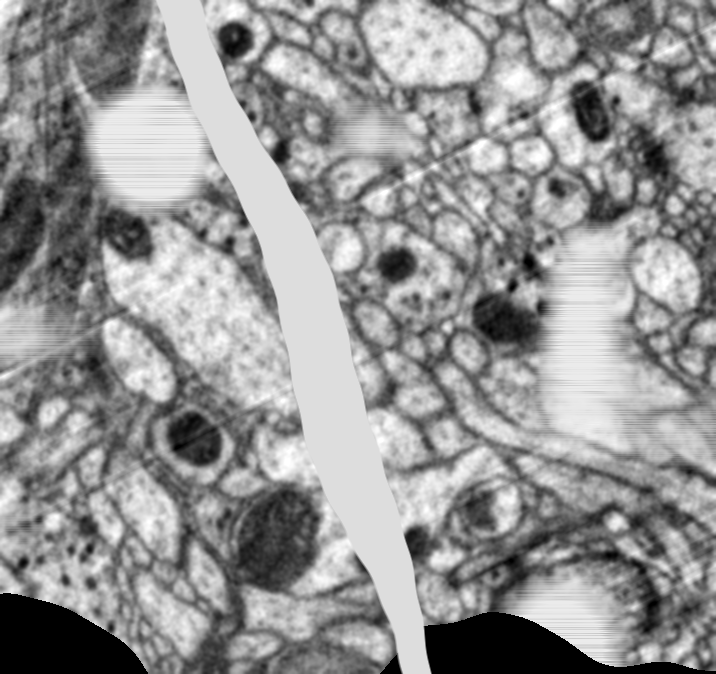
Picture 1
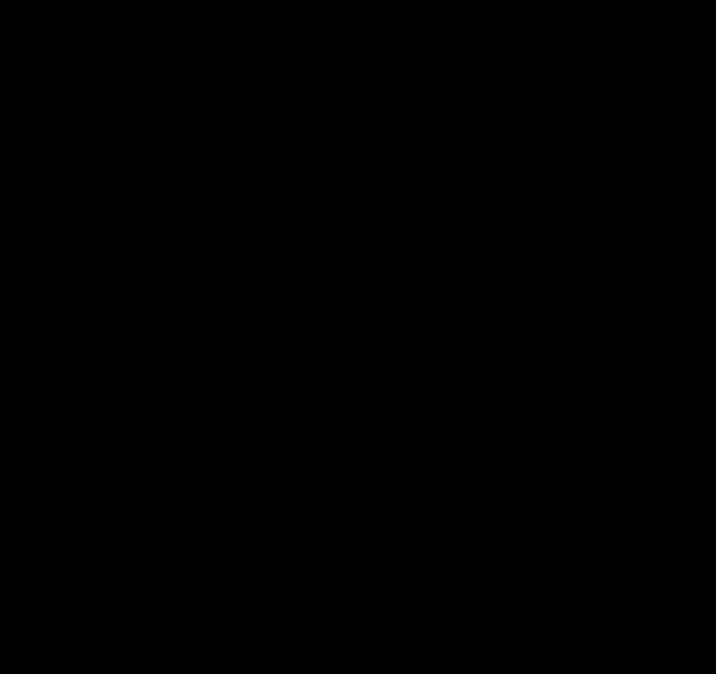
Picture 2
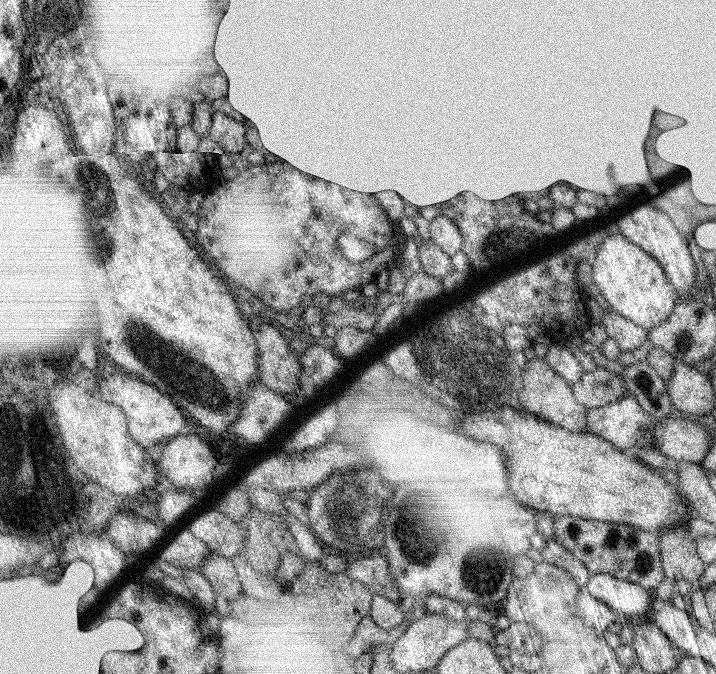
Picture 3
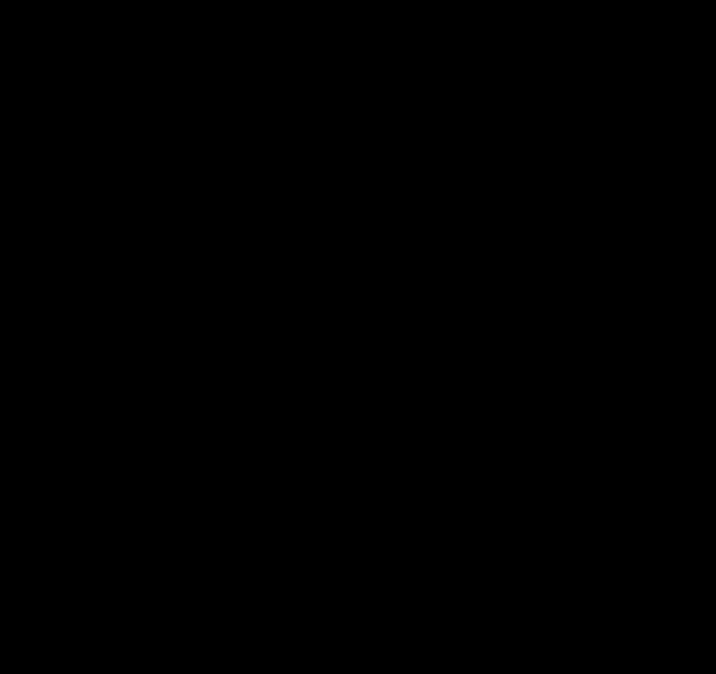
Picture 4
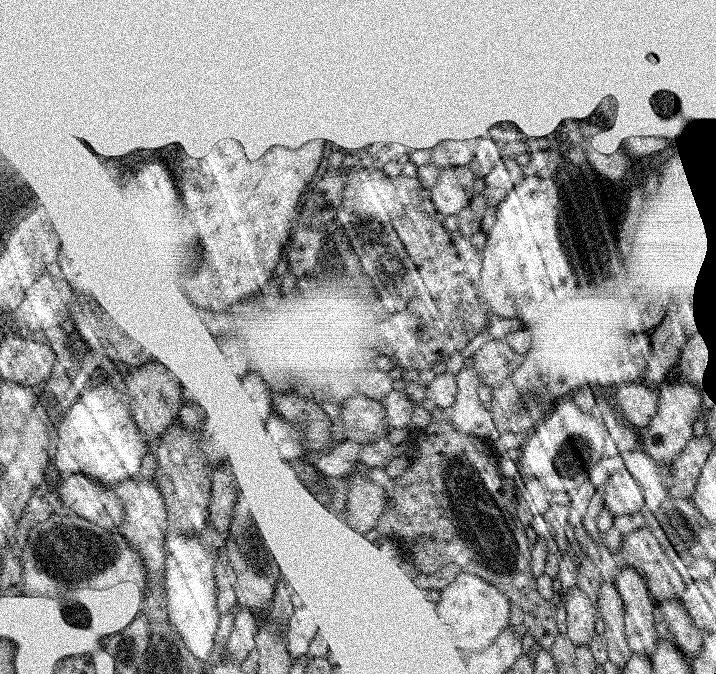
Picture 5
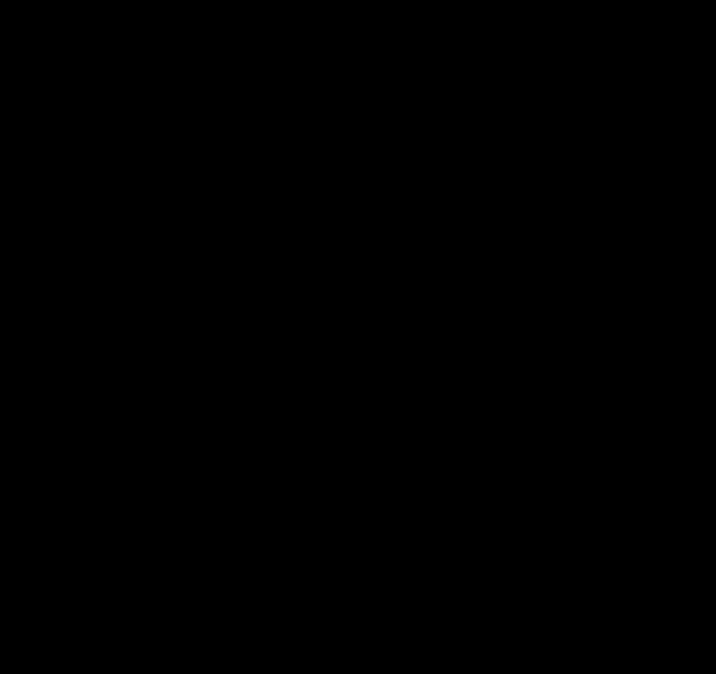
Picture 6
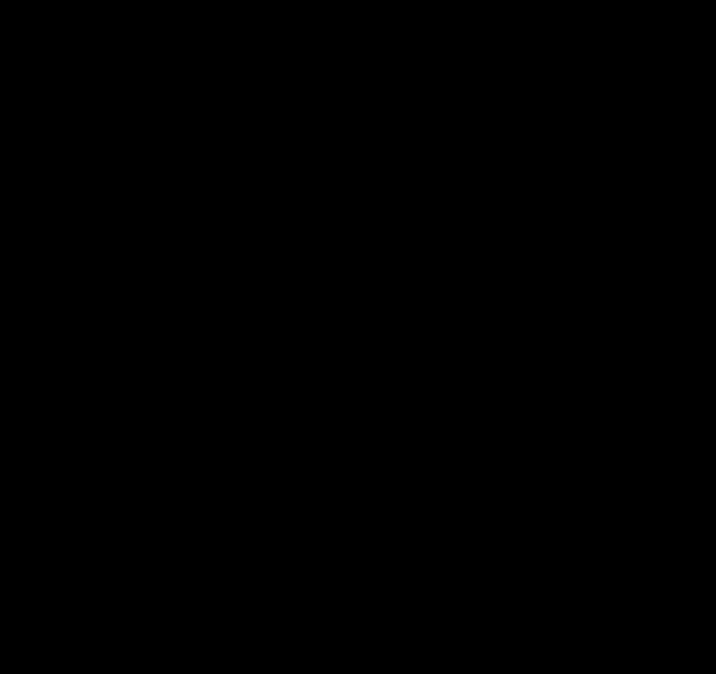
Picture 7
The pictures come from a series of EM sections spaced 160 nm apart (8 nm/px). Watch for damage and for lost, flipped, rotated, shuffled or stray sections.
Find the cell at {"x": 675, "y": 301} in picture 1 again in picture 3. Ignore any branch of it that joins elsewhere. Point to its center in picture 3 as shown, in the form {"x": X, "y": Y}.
{"x": 635, "y": 286}

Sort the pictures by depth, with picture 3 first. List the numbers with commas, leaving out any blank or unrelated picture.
3, 5, 1

